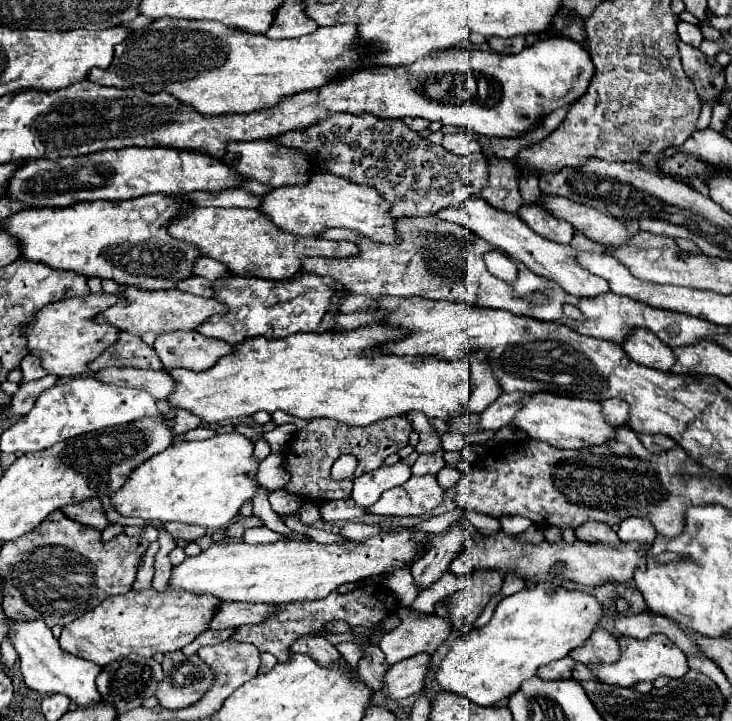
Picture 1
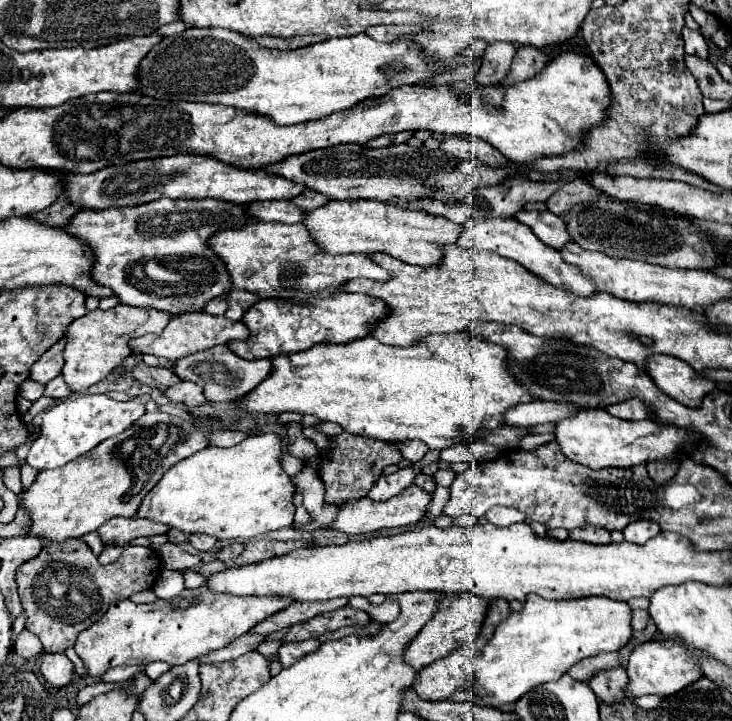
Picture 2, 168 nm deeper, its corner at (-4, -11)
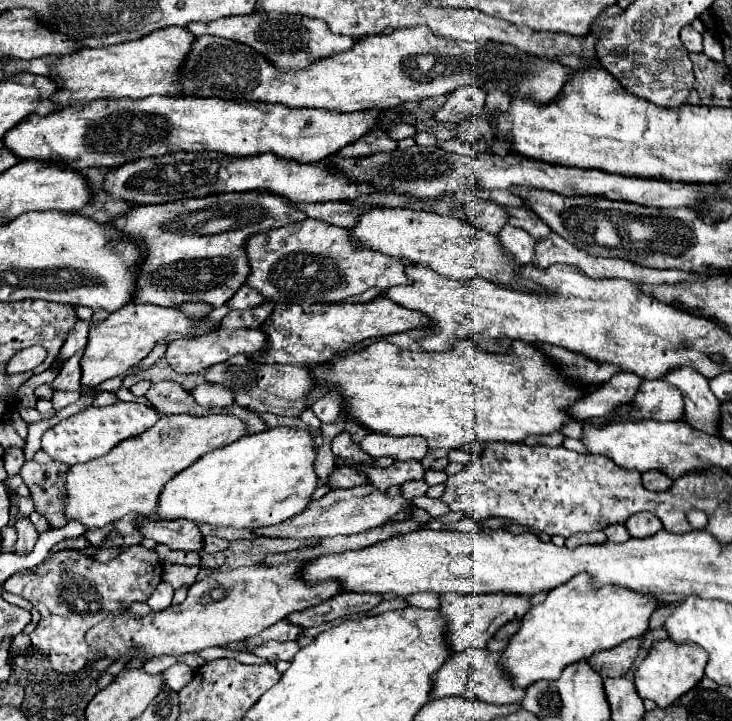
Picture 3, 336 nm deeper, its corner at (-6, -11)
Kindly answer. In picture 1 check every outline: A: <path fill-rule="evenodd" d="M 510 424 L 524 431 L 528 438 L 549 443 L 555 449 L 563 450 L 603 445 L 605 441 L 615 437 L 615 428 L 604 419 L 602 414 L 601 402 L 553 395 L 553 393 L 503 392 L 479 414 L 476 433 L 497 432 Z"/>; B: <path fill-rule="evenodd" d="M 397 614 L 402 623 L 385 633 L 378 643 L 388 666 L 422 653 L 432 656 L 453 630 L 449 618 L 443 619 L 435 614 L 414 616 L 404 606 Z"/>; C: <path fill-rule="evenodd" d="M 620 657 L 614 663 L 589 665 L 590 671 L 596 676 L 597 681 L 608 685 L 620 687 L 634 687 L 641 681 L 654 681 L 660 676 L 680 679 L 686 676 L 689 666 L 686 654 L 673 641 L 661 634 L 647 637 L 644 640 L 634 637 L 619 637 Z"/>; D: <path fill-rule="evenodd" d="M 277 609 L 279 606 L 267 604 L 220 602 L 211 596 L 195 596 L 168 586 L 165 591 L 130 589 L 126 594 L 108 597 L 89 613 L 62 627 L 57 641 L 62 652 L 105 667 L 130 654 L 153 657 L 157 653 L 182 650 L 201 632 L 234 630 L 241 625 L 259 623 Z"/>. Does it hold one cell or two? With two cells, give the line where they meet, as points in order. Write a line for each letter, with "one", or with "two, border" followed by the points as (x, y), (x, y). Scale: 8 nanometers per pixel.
A: two, border (524, 393), (521, 396), (511, 423)
B: one
C: one
D: two, border (221, 602), (210, 615), (206, 623), (207, 629)

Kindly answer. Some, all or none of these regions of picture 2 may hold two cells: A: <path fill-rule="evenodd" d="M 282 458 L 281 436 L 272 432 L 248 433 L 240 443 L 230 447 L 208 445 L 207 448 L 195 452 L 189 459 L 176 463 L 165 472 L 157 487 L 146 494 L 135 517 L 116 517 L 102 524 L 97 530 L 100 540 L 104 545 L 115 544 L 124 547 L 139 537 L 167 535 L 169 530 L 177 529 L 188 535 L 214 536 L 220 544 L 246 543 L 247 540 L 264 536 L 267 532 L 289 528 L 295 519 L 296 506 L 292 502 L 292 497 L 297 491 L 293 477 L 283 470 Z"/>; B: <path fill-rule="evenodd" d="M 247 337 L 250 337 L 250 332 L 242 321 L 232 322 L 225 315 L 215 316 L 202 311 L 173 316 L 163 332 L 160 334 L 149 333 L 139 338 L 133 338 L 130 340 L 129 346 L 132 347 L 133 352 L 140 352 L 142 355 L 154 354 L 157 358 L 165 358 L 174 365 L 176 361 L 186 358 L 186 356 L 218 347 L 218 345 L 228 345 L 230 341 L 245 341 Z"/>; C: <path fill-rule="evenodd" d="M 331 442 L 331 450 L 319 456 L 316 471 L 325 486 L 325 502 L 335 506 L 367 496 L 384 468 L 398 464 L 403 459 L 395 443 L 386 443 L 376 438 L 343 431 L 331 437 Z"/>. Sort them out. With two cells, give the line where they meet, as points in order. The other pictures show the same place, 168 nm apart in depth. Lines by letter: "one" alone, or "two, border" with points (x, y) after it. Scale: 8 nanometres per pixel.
A: two, border (135, 517), (141, 516), (165, 523), (170, 529)
B: one
C: one

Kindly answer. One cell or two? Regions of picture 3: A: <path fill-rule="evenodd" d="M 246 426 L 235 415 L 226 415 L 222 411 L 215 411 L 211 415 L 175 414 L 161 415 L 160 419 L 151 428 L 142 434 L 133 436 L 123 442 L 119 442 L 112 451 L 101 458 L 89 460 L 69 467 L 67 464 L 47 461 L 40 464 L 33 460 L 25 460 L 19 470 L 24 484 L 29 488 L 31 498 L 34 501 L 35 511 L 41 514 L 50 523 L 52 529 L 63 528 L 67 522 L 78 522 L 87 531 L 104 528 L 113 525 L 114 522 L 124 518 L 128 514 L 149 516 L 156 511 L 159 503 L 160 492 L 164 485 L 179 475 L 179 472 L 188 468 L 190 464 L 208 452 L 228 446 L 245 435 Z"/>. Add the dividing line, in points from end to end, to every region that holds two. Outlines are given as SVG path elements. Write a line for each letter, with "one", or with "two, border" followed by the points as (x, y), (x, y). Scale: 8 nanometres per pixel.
A: two, border (69, 467), (64, 474), (63, 498), (63, 515), (67, 521)

